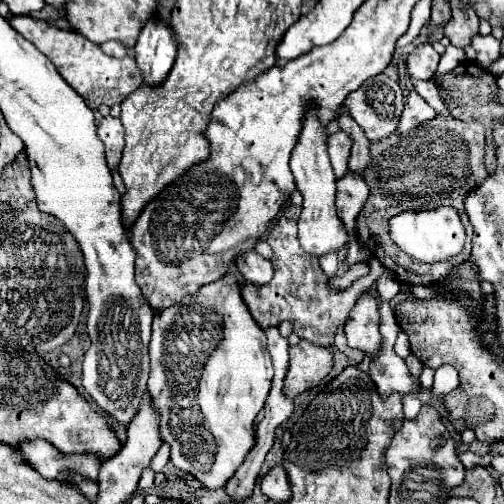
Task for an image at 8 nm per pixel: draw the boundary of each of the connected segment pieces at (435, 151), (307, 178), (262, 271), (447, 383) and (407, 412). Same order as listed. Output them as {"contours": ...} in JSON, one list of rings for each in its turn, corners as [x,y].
{"contours":[[[[437,115],[408,132],[392,132],[388,138],[370,144],[372,162],[364,170],[370,196],[356,218],[358,240],[384,268],[392,270],[402,284],[430,286],[440,282],[440,276],[434,274],[432,264],[420,264],[400,250],[386,250],[388,220],[404,210],[428,210],[438,206],[454,206],[464,214],[464,200],[488,178],[484,166],[485,144],[485,128],[480,122],[465,122],[446,115]]],[[[310,108],[306,114],[306,122],[304,122],[300,140],[298,140],[298,144],[292,152],[292,160],[290,160],[290,168],[292,168],[294,178],[296,178],[296,188],[304,196],[302,214],[298,220],[300,246],[304,248],[304,252],[318,256],[318,258],[322,254],[328,254],[328,252],[340,252],[340,248],[350,244],[350,234],[346,232],[342,220],[336,214],[336,206],[334,206],[336,176],[334,176],[332,164],[328,160],[324,132],[326,132],[326,128],[318,122],[316,108]]],[[[256,250],[240,254],[236,258],[236,268],[238,268],[240,276],[252,284],[268,284],[268,280],[272,280],[272,276],[274,276],[272,262],[262,258]]],[[[448,364],[440,366],[440,368],[436,370],[436,374],[434,374],[434,390],[432,390],[434,400],[444,398],[448,392],[456,390],[458,384],[460,384],[460,382],[458,382],[458,372],[456,372],[456,368],[454,368],[454,366],[448,366]]],[[[411,392],[410,394],[402,395],[404,419],[410,420],[416,418],[421,409],[421,401],[417,394]]]]}

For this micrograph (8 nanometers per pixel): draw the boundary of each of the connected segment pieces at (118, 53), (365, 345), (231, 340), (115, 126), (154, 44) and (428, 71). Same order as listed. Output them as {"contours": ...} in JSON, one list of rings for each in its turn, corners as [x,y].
{"contours":[[[[112,40],[112,42],[106,42],[104,46],[100,46],[108,56],[114,56],[114,58],[124,58],[126,56],[126,48],[120,44],[120,42],[116,42],[116,40]]],[[[364,294],[358,302],[356,308],[350,312],[348,322],[344,326],[348,346],[358,348],[370,358],[378,356],[378,350],[382,346],[382,336],[378,332],[378,304],[372,294]]],[[[228,278],[222,280],[226,282],[224,288],[220,286],[220,282],[212,282],[206,284],[198,290],[198,294],[194,298],[186,298],[182,304],[198,306],[200,310],[176,310],[176,306],[166,308],[162,312],[158,312],[154,316],[154,324],[152,324],[152,340],[150,340],[150,378],[148,378],[148,394],[152,400],[152,408],[158,412],[160,420],[158,420],[158,432],[160,432],[160,440],[166,442],[170,446],[170,462],[180,468],[190,472],[204,488],[222,488],[236,472],[236,468],[244,462],[244,458],[248,456],[248,452],[254,448],[256,444],[256,428],[254,428],[254,418],[258,416],[258,412],[264,408],[266,396],[270,392],[270,384],[272,384],[272,376],[274,376],[274,368],[272,368],[272,360],[270,354],[266,350],[266,334],[264,330],[252,320],[248,308],[242,304],[240,300],[240,286],[236,282],[230,282]]],[[[106,116],[98,126],[98,136],[106,146],[106,160],[110,170],[118,170],[122,148],[124,148],[124,126],[118,118]]],[[[148,20],[134,46],[134,58],[146,86],[162,86],[176,58],[176,38],[162,20]]],[[[418,44],[406,58],[406,68],[412,78],[420,80],[430,80],[436,72],[440,54],[432,48],[432,44]]]]}

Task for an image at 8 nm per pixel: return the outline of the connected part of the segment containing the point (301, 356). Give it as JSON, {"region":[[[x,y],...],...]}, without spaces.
{"region":[[[300,340],[298,346],[290,346],[290,368],[288,368],[288,376],[284,378],[284,394],[296,398],[306,390],[316,388],[330,374],[332,366],[334,366],[334,356],[328,348]]]}

